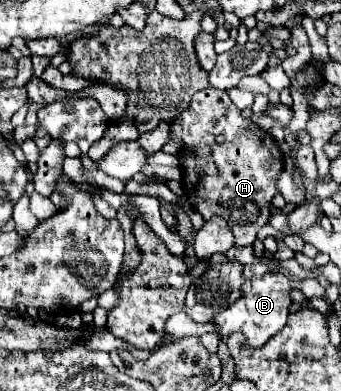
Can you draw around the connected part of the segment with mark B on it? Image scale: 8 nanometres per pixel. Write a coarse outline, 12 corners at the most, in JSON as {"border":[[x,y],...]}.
{"border":[[267,271],[247,279],[241,299],[213,325],[223,339],[245,331],[261,347],[285,327],[291,277]]}

